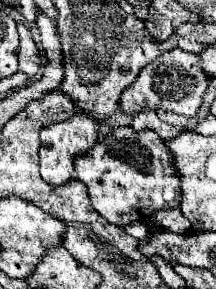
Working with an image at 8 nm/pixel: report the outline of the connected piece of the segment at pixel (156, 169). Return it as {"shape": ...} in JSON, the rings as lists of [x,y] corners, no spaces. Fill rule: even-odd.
{"shape":[[[125,126],[113,130],[113,134],[105,136],[105,140],[95,144],[87,154],[77,156],[75,172],[77,180],[89,190],[91,206],[115,226],[147,220],[157,210],[179,208],[181,202],[181,184],[177,170],[173,170],[173,154],[169,154],[165,142],[151,130],[135,132]],[[143,160],[149,160],[149,164],[143,164]]]}

